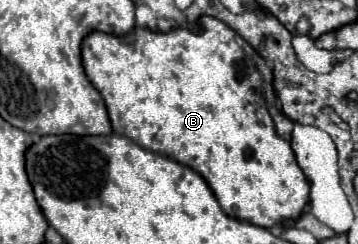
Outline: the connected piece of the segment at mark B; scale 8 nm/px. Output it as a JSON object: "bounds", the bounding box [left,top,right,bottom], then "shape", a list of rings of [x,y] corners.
{"bounds":[83,16,309,228],"shape":[[[201,16],[195,26],[197,32],[189,26],[167,32],[135,26],[123,36],[89,32],[83,38],[83,68],[105,100],[113,132],[199,172],[231,218],[247,220],[261,228],[271,228],[287,218],[295,220],[309,202],[309,180],[291,150],[293,122],[279,112],[273,70],[247,40],[221,20]]]}

